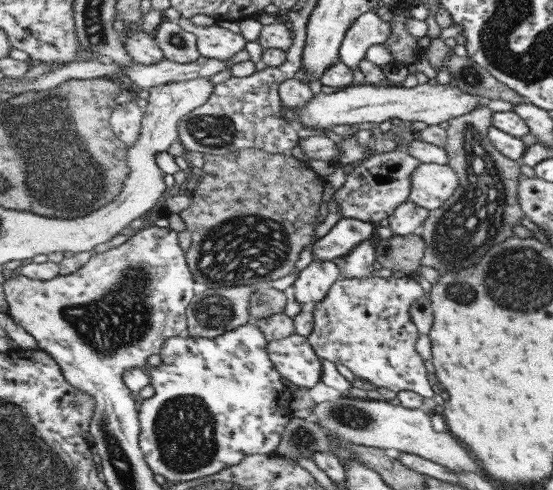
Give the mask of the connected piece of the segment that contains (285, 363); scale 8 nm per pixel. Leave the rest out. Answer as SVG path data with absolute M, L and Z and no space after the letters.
M295 332L287 338L281 340L272 340L268 342L268 353L270 359L276 365L276 369L295 384L297 387L315 388L317 382L321 380L323 374L322 359L319 358L316 350L311 346L309 339L306 336Z

